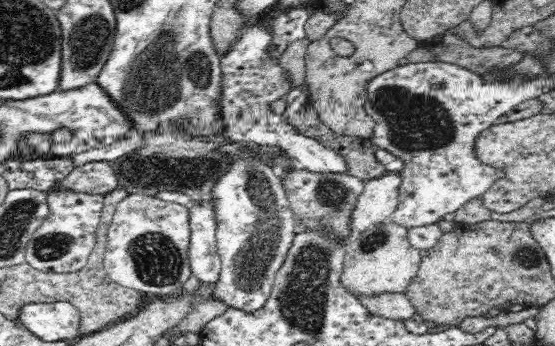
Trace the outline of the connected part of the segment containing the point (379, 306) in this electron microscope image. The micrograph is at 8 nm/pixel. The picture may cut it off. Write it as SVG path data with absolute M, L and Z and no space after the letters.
M385 292L378 295L359 295L360 303L372 314L387 319L413 319L415 308L405 293Z

